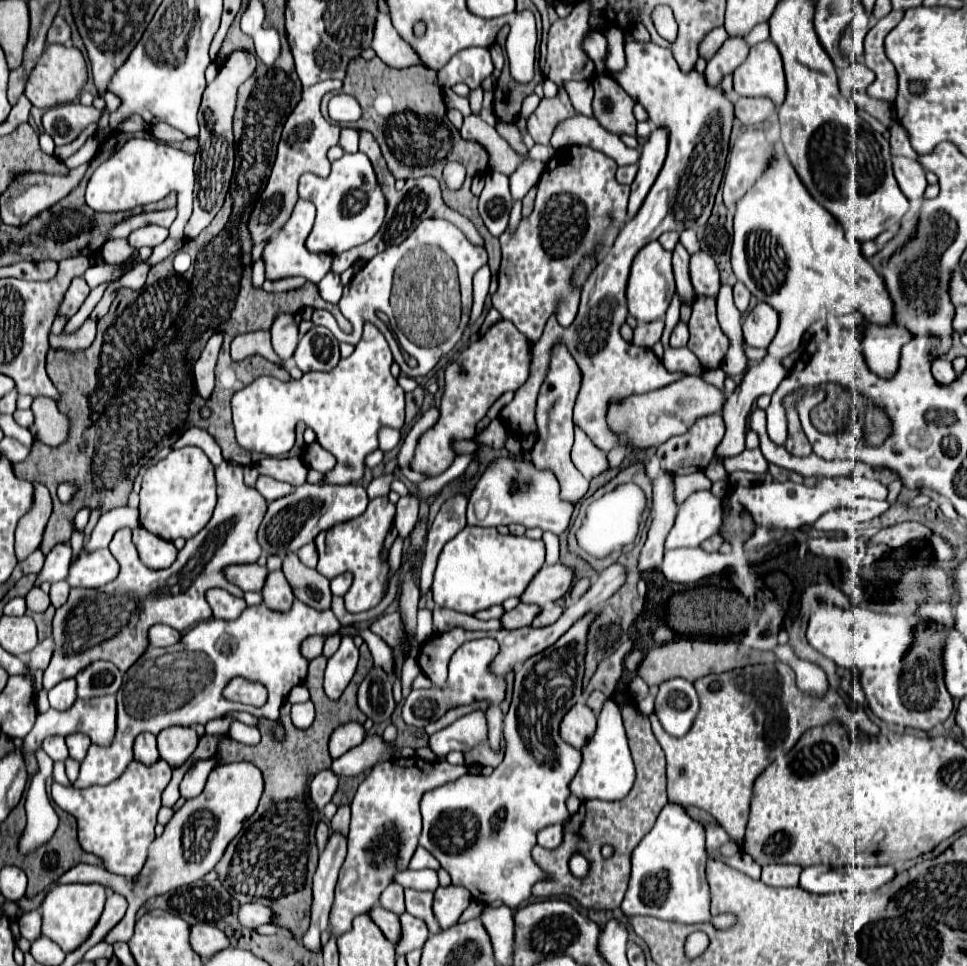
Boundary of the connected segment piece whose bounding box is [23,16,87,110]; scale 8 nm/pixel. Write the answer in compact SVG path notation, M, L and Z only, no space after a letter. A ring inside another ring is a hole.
M57 16L47 32L49 46L43 50L43 56L39 58L39 62L31 70L25 92L23 92L29 98L29 102L41 110L77 100L79 90L83 88L83 84L87 80L87 62L85 62L83 54L75 46L63 46L69 42L69 38L71 38L69 24L61 16Z

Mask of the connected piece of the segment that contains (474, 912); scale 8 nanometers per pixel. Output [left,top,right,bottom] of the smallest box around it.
[458,900,486,923]

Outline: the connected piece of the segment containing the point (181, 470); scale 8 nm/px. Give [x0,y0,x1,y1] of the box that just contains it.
[139,446,217,542]

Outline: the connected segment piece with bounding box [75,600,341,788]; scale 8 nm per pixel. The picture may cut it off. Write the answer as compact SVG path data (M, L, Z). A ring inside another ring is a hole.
M299 600L293 602L291 610L287 612L275 612L267 608L265 604L257 606L247 606L243 614L237 620L205 620L193 626L181 642L169 646L169 648L149 648L127 672L123 678L123 686L117 692L117 734L111 742L111 746L103 748L97 744L91 744L87 750L85 760L81 762L81 772L79 778L75 780L75 788L89 788L95 784L109 784L117 780L127 764L133 760L133 740L141 732L153 732L157 734L163 728L169 726L195 726L195 724L207 724L213 718L221 718L227 712L243 711L252 713L255 717L265 717L271 722L279 722L279 708L287 694L291 692L293 686L301 684L307 676L307 666L309 662L301 656L299 646L301 642L311 636L311 634L335 634L341 628L339 620L331 610L315 610ZM233 678L245 678L249 682L259 682L267 688L267 702L260 708L244 705L237 702L229 702L223 696L223 688L227 686L229 680Z

